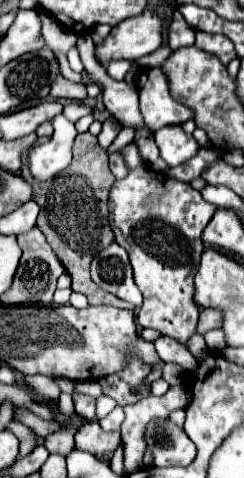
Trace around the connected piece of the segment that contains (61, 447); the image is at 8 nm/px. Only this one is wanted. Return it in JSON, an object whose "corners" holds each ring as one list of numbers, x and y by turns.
{"corners":[[72,415,58,431,50,433,50,435,44,439,44,447,46,447,50,453,68,455,68,453,74,449,74,435,76,435,76,431,82,427,82,423,84,423,82,417]]}

